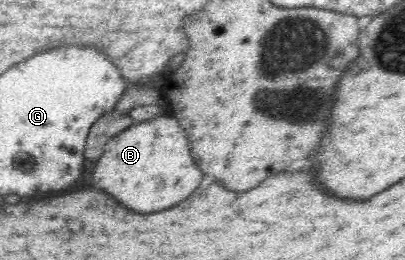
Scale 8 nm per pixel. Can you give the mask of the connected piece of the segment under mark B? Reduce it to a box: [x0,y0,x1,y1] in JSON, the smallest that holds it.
[93,114,203,213]

